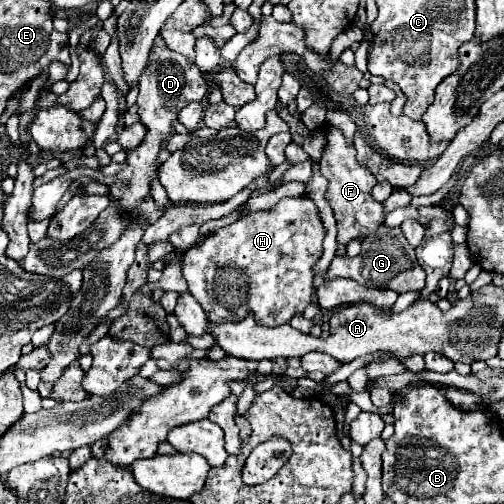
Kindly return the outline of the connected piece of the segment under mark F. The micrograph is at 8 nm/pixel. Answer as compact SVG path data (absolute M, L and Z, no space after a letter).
M327 125L325 131L327 131L327 145L323 149L323 157L319 165L321 165L323 177L327 177L329 181L327 199L337 219L337 241L345 245L355 239L363 241L363 237L375 233L375 229L379 229L383 223L383 207L371 197L371 189L377 183L377 179L367 167L359 165L359 161L355 159L355 147L347 145L339 129Z

